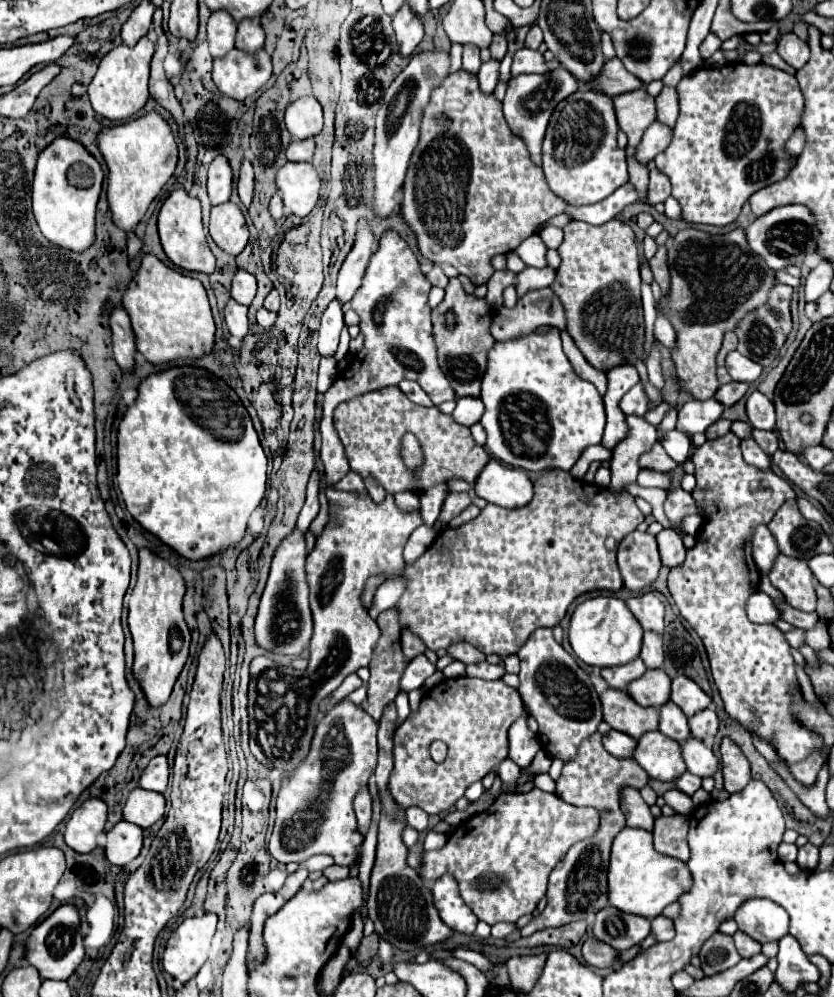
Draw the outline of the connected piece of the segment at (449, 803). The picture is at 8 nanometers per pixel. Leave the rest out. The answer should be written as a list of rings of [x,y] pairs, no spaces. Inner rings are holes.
[[[457,677],[457,679],[443,679],[439,685],[435,685],[431,691],[427,691],[421,699],[421,705],[417,711],[413,711],[403,725],[395,731],[393,737],[393,755],[395,755],[395,767],[389,777],[389,793],[393,801],[401,809],[419,807],[425,813],[445,813],[449,811],[457,799],[463,797],[465,789],[481,781],[487,773],[495,771],[503,759],[509,755],[509,739],[507,731],[509,727],[521,717],[523,701],[519,693],[505,685],[503,681],[483,681],[483,679],[469,679],[469,677]],[[433,741],[445,741],[449,747],[447,759],[437,765],[429,755],[429,745]]]

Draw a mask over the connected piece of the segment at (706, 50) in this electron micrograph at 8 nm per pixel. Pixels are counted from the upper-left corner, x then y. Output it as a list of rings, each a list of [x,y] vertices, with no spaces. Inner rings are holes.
[[[709,33],[705,37],[705,41],[701,43],[701,57],[707,61],[719,47],[721,47],[721,39],[719,37],[713,37],[713,33]]]

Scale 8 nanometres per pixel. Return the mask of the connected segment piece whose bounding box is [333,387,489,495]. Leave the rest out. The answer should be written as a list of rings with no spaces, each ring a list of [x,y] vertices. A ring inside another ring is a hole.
[[[385,387],[341,403],[335,409],[333,423],[351,469],[363,477],[377,477],[385,491],[393,495],[399,491],[423,493],[429,485],[435,485],[437,481],[447,483],[451,477],[461,477],[473,485],[477,473],[481,473],[485,461],[489,461],[489,453],[473,441],[467,427],[457,425],[451,415],[441,413],[437,407],[419,407],[411,403],[399,387]],[[405,433],[413,433],[425,449],[425,469],[417,481],[409,477],[409,469],[401,465],[401,455],[397,453],[397,441],[401,441]]]

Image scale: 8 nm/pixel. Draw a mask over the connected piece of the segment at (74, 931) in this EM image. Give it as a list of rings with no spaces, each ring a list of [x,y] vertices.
[[[61,905],[55,913],[51,913],[43,923],[39,923],[31,931],[27,939],[25,959],[41,973],[41,979],[67,981],[71,973],[77,969],[77,965],[83,961],[85,949],[83,949],[83,937],[79,933],[79,923],[81,923],[79,911],[73,905]]]

